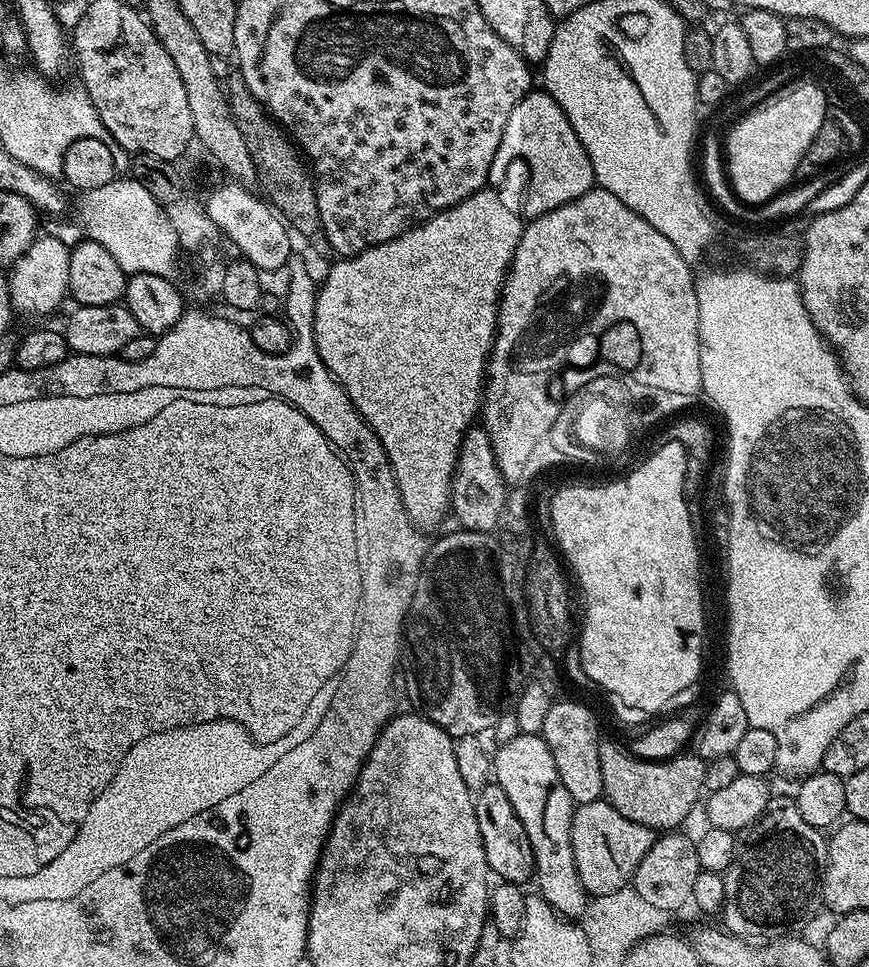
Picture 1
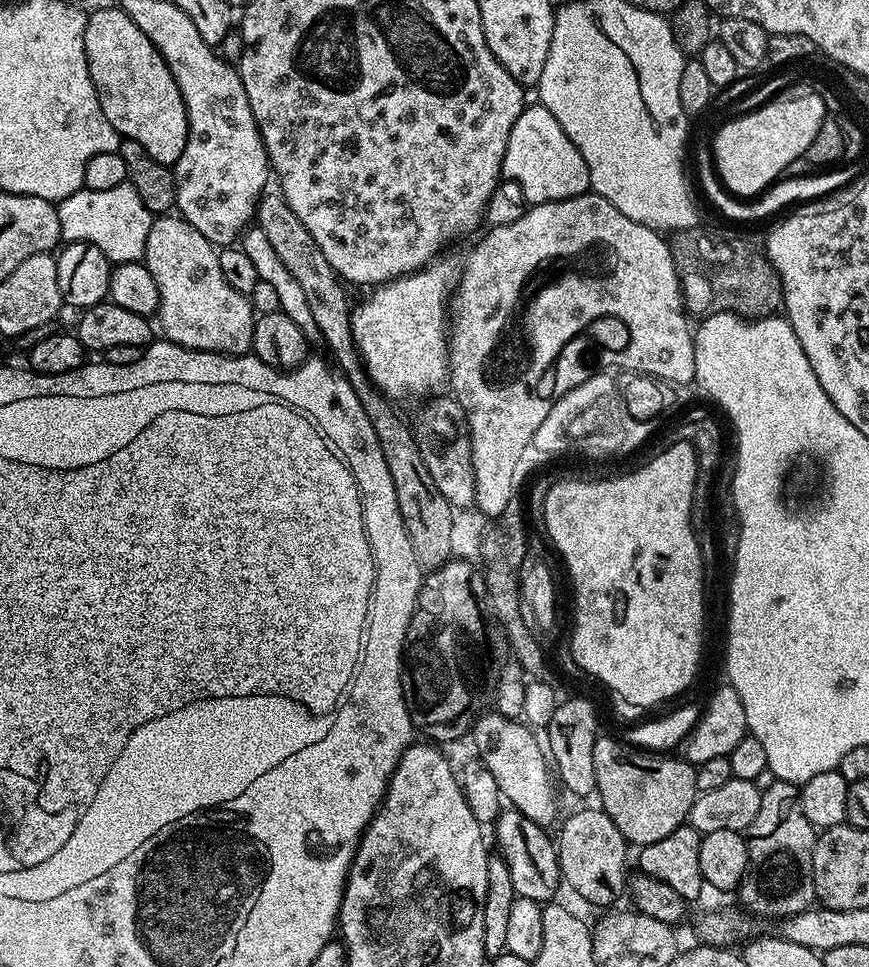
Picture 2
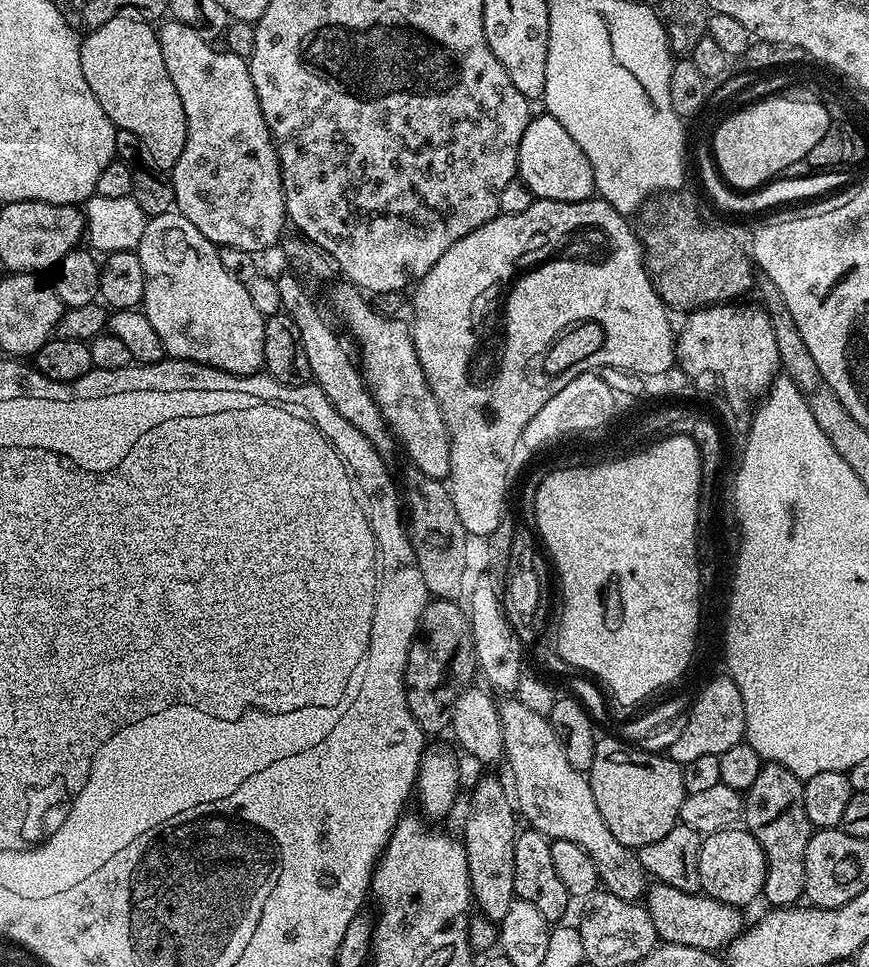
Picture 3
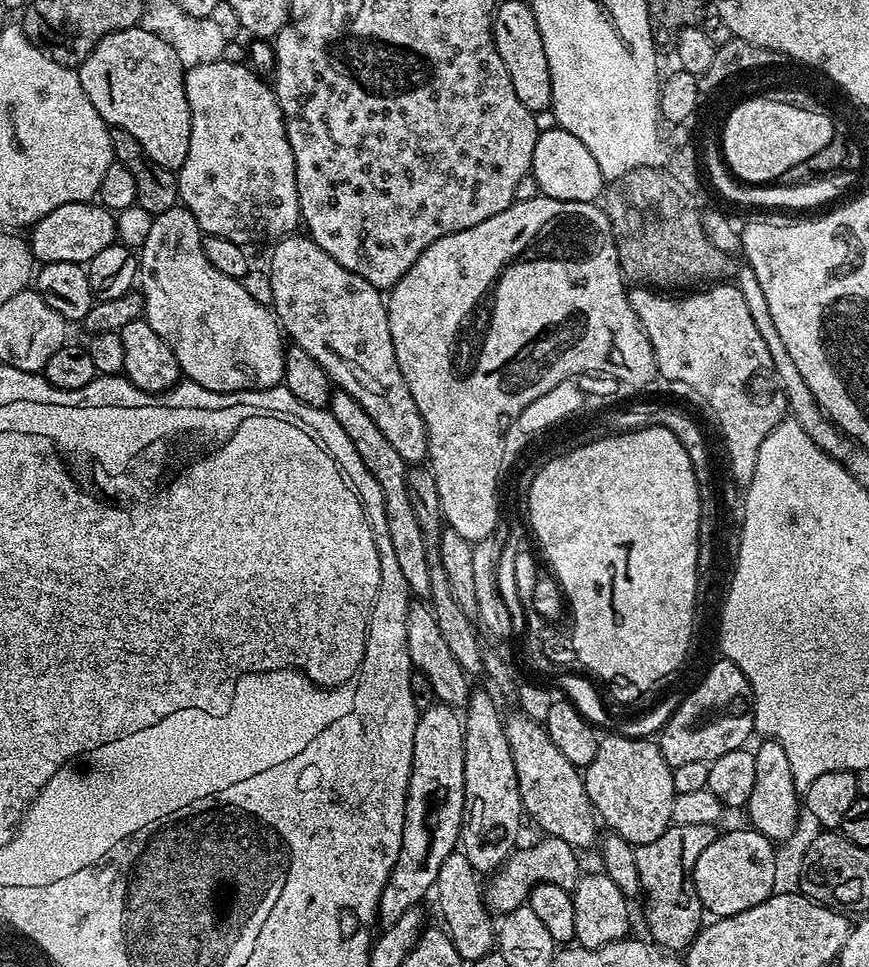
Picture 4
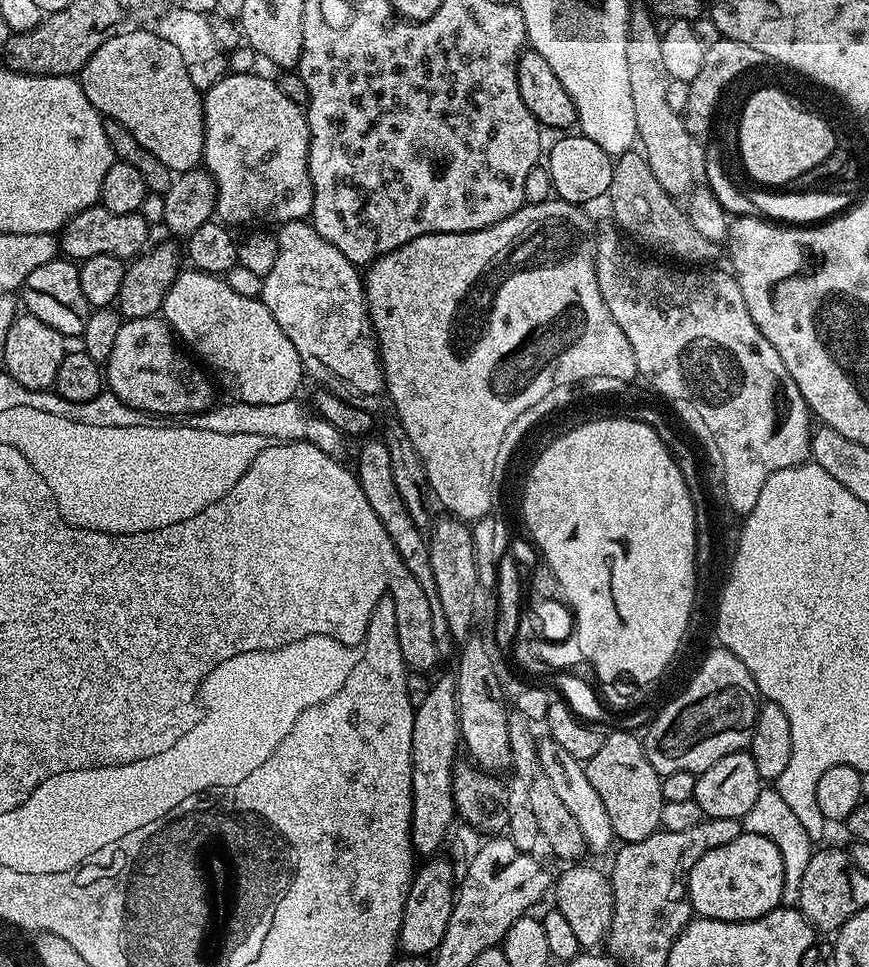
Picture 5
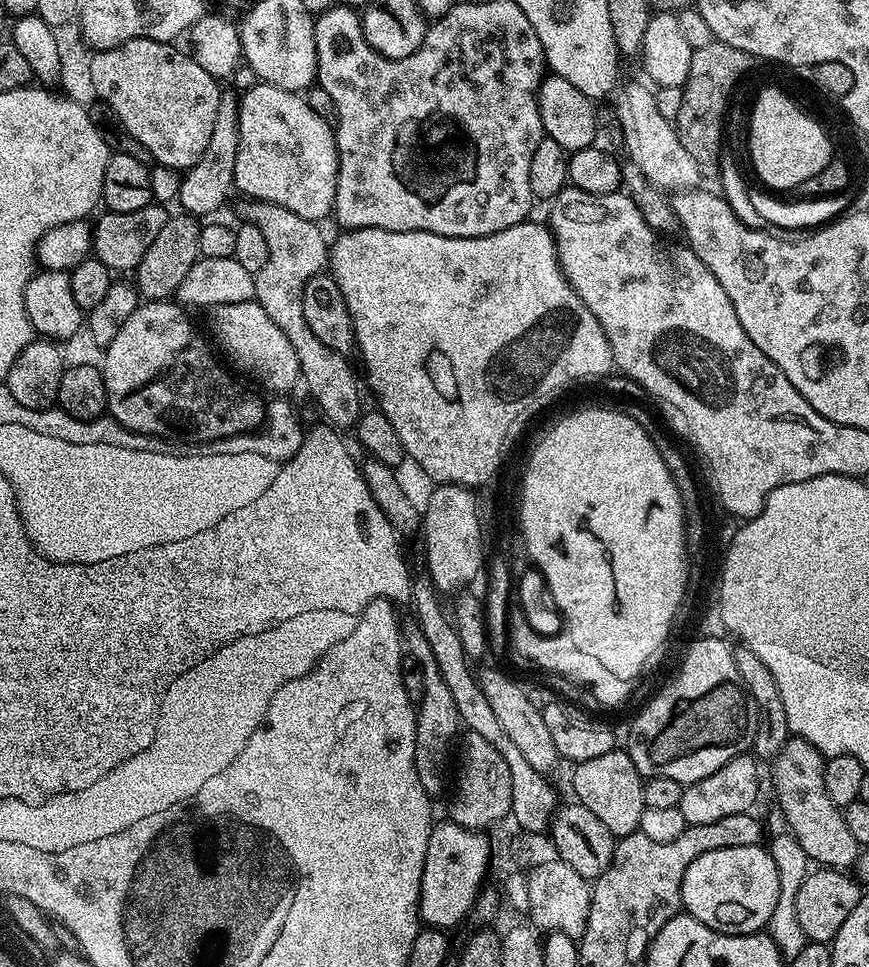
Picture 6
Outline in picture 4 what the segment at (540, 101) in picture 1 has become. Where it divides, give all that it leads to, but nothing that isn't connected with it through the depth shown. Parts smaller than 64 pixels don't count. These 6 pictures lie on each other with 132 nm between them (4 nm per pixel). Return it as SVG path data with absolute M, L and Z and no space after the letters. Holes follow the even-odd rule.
M559 126L551 127L545 132L543 129L534 142L534 158L530 174L538 182L540 195L587 204L599 201L606 187L606 181L602 170L598 170L598 162L594 162L590 150L586 150L586 146L582 146L582 142L574 138L574 134Z

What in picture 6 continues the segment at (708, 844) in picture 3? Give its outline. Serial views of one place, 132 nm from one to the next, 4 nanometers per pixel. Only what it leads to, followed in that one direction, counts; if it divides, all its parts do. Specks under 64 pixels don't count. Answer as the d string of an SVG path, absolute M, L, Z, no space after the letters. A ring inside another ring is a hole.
M726 846L715 848L690 862L686 870L686 878L682 878L682 894L680 903L687 915L698 918L710 930L725 932L731 936L745 936L751 932L767 929L770 914L774 914L774 906L778 906L778 866L774 866L774 858L767 847L754 846Z

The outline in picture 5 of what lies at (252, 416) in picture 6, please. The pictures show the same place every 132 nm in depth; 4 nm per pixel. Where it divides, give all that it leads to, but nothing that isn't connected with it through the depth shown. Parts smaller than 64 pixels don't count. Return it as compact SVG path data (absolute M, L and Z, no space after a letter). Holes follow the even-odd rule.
M159 315L144 318L125 319L118 330L118 339L114 341L114 350L106 365L106 388L126 406L150 416L184 418L189 414L207 412L213 407L213 381L203 376L182 353L176 349L174 333Z

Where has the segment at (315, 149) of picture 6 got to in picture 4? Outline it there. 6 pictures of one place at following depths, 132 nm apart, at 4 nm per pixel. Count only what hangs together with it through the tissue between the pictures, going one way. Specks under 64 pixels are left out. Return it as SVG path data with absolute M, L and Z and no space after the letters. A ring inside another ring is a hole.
M218 59L202 65L191 66L185 71L186 102L190 106L190 114L192 115L190 118L190 150L186 150L186 162L182 162L176 178L180 191L179 203L188 208L190 214L194 214L201 233L230 238L230 242L238 242L245 246L251 245L251 240L275 242L283 237L291 236L302 224L300 207L298 206L298 182L296 181L296 167L294 166L294 150L290 150L290 142L284 125L284 115L276 101L275 91L269 85L267 88L248 67L247 63L231 64Z

